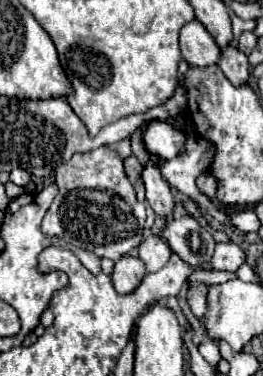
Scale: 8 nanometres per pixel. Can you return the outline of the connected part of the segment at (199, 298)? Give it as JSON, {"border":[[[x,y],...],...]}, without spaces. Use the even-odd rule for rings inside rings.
{"border":[[[190,282],[188,284],[188,304],[190,304],[190,310],[194,312],[194,316],[198,318],[198,322],[202,324],[204,320],[204,314],[208,310],[208,284],[202,284],[202,282]]]}

